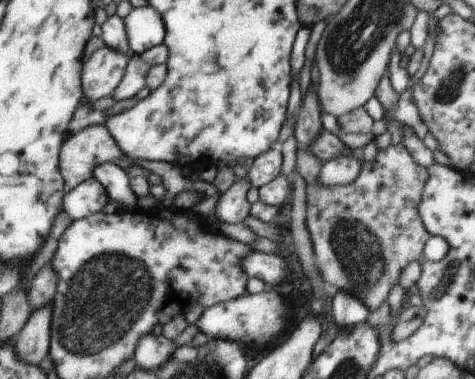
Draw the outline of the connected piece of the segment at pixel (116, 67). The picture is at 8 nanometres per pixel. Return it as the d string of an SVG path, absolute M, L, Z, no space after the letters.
M107 45L97 50L90 57L83 75L86 97L97 101L113 96L124 82L131 60L131 55Z

